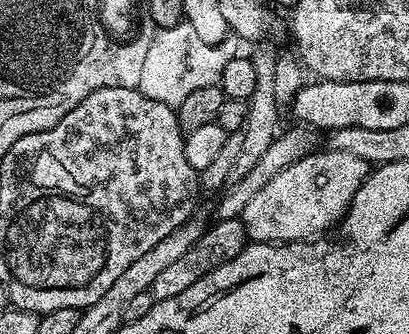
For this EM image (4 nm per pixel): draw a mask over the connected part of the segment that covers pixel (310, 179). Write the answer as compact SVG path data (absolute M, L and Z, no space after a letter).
M328 148L327 153L312 151L297 163L285 167L281 175L273 175L262 191L243 209L241 218L247 236L255 243L290 243L318 238L327 228L342 221L363 180L369 172L369 162L340 149Z

